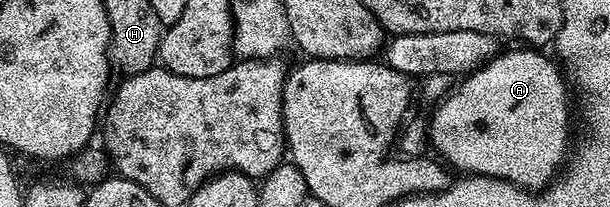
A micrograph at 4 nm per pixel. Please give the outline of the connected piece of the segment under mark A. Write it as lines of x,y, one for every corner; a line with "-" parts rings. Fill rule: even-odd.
534,47
518,48
522,49
495,53
479,69
465,74
450,92
438,101
434,109
435,113
430,113
428,117
428,145
431,150
435,149
439,153
437,156
451,170
459,169
459,174
495,177
511,181
521,189
541,191
559,176
560,170
567,164
568,154
572,149
572,144
570,145
571,86
559,62
553,56
545,57
542,54
545,52

